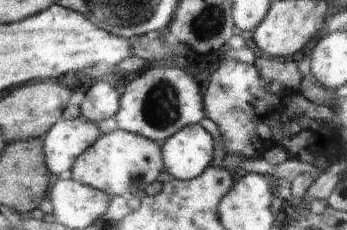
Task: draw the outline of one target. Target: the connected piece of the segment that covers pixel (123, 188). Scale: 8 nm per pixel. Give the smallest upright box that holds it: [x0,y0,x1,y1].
[72,128,166,199]

